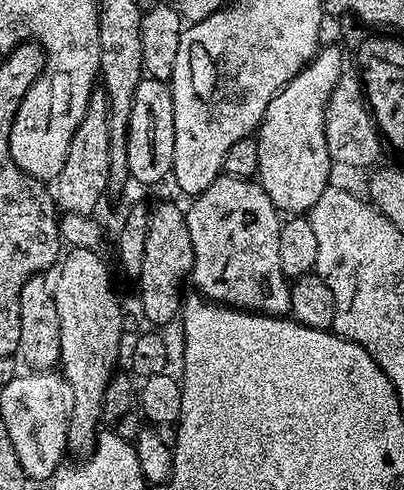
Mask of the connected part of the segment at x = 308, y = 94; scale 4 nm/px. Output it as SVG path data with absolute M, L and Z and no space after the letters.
M322 47L306 68L295 74L295 78L291 78L291 82L287 82L287 86L283 86L283 90L279 90L275 98L271 98L255 129L258 144L258 168L255 176L267 198L271 198L271 202L277 207L278 213L307 214L313 209L315 202L323 198L323 190L330 187L329 171L335 168L335 162L329 156L327 146L325 110L342 74L340 50Z

